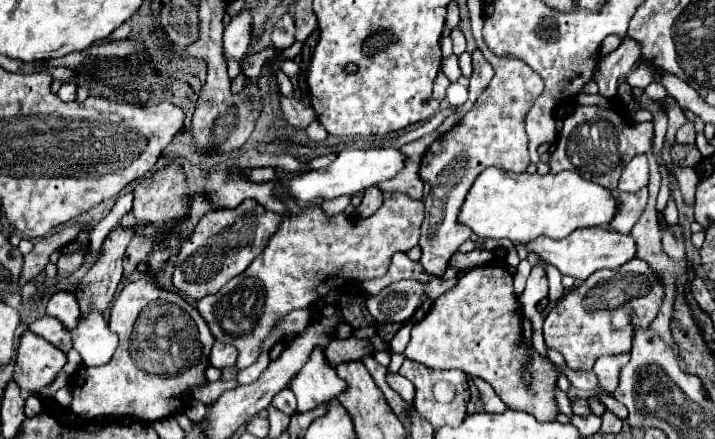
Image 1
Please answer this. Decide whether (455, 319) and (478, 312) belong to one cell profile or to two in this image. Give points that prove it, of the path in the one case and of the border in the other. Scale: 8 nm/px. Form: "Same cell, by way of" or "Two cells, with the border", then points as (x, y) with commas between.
Same cell, by way of (470, 326)

